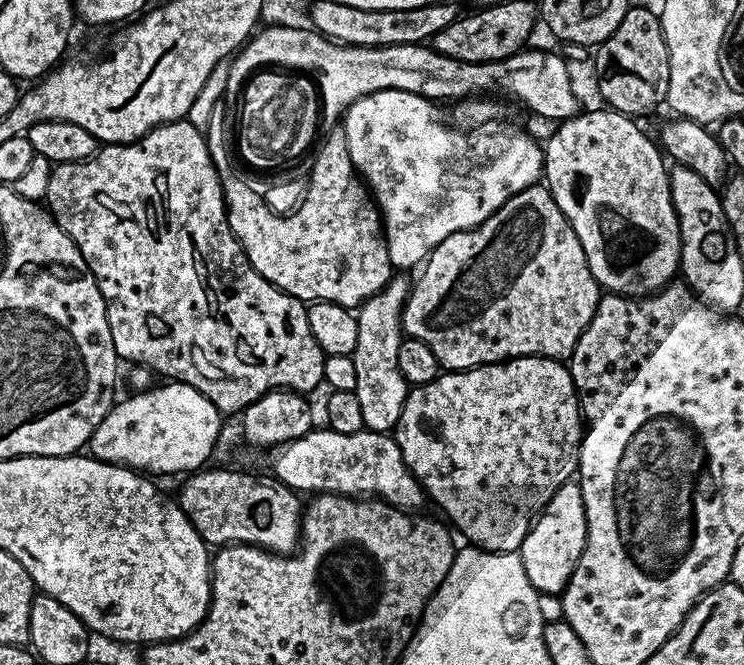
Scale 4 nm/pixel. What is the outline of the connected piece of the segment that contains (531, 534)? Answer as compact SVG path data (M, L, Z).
M569 482L560 485L550 499L545 502L542 511L533 519L526 538L520 544L522 566L526 570L526 578L541 594L547 592L563 593L572 571L576 568L578 558L582 558L582 550L586 546L586 510L582 502L582 490L579 483Z

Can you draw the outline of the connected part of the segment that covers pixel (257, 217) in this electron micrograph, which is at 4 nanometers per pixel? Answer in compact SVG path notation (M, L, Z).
M219 111L210 114L206 139L210 158L224 185L224 209L228 211L228 225L238 238L250 266L269 280L275 288L296 296L305 302L325 300L341 304L344 308L359 309L365 300L377 296L394 275L390 262L388 243L384 241L384 226L380 209L363 179L358 175L354 162L350 162L350 146L346 146L343 127L336 129L324 140L316 161L312 164L312 176L308 180L308 193L294 212L281 214L270 210L259 191L255 192L240 176L232 176L232 160L228 157L228 140L224 137L224 124Z

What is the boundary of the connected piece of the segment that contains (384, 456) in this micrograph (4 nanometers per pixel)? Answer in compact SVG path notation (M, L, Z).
M327 426L321 428L321 432L313 430L302 438L291 440L275 453L276 461L271 469L275 479L300 494L335 492L338 496L383 500L403 512L415 513L423 509L420 507L426 504L425 490L406 466L402 450L391 435L367 430L358 434L338 434Z

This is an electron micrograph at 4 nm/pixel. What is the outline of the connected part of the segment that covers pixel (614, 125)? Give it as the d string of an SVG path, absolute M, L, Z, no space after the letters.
M603 110L604 112L584 112L581 111L568 120L555 125L556 133L549 138L548 144L543 145L544 150L544 170L543 179L546 187L552 193L554 202L558 202L558 210L570 222L574 234L578 234L578 242L582 242L582 250L586 250L586 262L590 266L590 274L600 283L601 289L605 293L618 296L650 296L654 292L660 291L666 284L673 283L674 277L680 272L680 227L678 226L678 214L674 210L674 202L670 194L670 182L668 181L669 165L664 165L665 157L658 147L657 141L652 140L639 128L637 121L630 116L623 116L621 112Z

